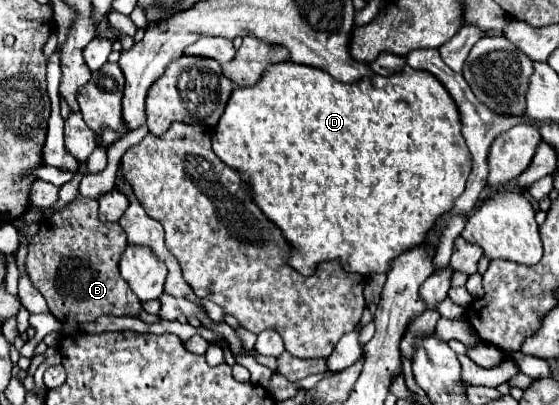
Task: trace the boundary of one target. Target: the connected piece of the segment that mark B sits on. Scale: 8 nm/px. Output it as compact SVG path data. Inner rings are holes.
M78 197L70 207L54 213L50 219L44 219L40 231L34 235L30 243L30 251L26 257L26 271L30 275L32 285L46 297L52 315L62 323L94 323L102 315L114 317L136 317L142 313L140 299L120 281L118 261L126 249L126 237L118 223L102 223L98 219L98 201Z

